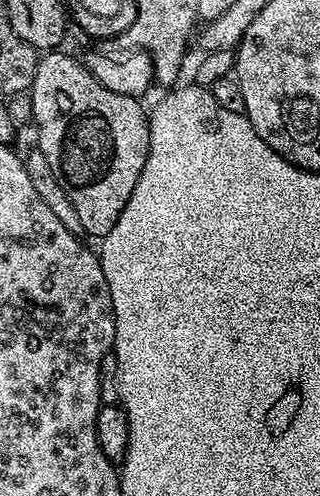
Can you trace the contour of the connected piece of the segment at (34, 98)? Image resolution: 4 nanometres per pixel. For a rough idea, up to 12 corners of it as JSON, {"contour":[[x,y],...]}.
{"contour":[[39,56],[36,148],[82,233],[116,227],[148,159],[142,101]]}

